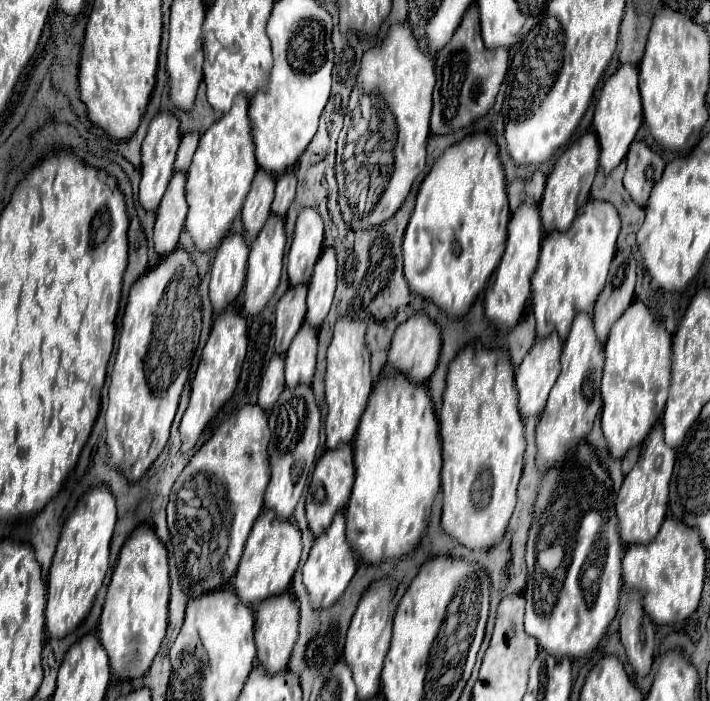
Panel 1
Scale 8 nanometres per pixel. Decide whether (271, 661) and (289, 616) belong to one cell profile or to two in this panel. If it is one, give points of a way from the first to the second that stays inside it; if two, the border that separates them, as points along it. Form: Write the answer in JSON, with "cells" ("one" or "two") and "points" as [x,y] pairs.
{"cells":"one","points":[[279,639]]}

